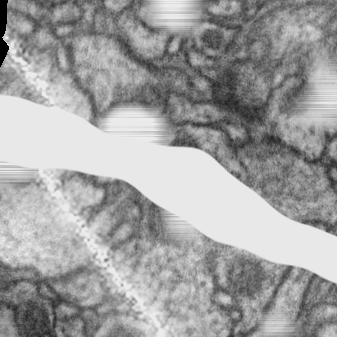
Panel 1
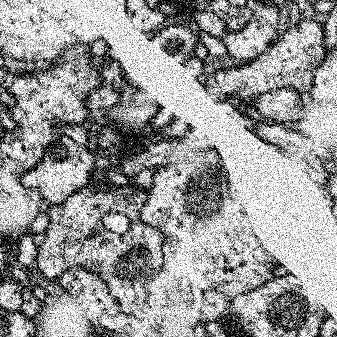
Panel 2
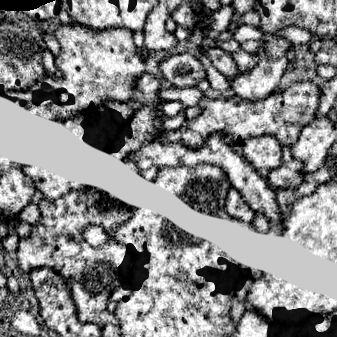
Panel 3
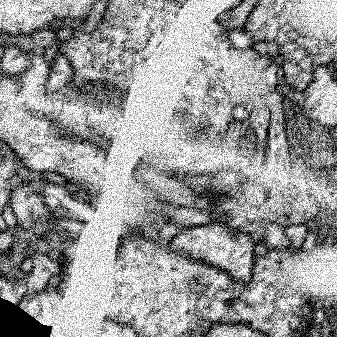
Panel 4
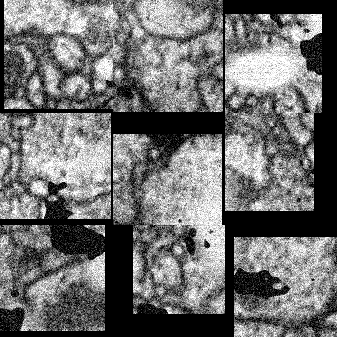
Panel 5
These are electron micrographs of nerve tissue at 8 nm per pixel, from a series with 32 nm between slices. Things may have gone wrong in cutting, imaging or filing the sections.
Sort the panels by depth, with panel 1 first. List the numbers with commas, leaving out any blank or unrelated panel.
1, 2, 3, 4, 5

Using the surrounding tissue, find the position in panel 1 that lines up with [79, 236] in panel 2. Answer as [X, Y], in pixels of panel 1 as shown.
[304, 195]

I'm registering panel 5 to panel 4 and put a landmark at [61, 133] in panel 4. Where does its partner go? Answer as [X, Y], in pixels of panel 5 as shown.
[35, 29]

